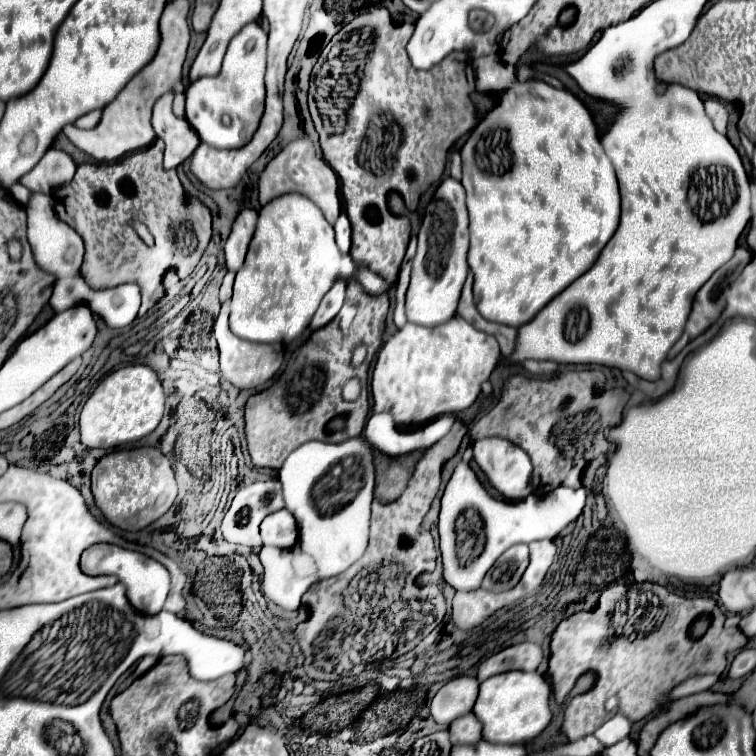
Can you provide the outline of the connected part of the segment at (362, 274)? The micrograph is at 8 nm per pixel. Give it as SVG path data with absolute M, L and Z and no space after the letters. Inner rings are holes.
M296 192L282 194L262 206L258 214L246 262L238 270L234 282L230 330L238 338L250 342L292 342L306 330L322 296L330 290L336 278L346 282L350 278L358 278L370 296L380 296L394 286L382 276L354 266L350 256L340 254L334 242L334 228L310 198ZM316 278L320 280L314 282Z

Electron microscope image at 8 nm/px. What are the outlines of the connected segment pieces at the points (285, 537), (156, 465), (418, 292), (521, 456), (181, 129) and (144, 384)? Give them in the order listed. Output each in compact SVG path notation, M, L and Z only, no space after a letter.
M284 508L268 514L260 524L262 542L278 548L290 548L298 538L298 528L294 516Z
M158 448L116 450L98 460L92 470L92 494L96 506L114 526L122 530L142 530L158 520L176 498L176 480L170 460Z
M446 178L426 208L418 234L418 254L412 262L412 280L406 294L408 322L438 326L456 316L460 290L468 274L468 210L464 188L458 180Z
M482 438L482 440L476 440L472 444L472 450L474 450L474 460L480 466L480 470L486 474L488 482L504 498L522 500L522 498L526 498L532 492L532 488L530 488L532 464L530 464L528 454L520 446L516 446L516 444L512 444L512 442L504 440L504 438Z
M170 90L156 100L152 114L154 132L166 144L166 170L176 168L186 158L190 158L190 154L200 142L194 128L186 120L180 120L172 114L172 100L174 92Z
M136 364L110 372L90 394L80 412L80 440L88 448L120 448L148 436L162 420L164 392L150 366Z

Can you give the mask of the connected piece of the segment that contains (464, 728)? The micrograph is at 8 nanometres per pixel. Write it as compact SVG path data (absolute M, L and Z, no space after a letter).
M468 712L460 718L456 718L450 724L448 732L450 732L452 744L474 744L482 738L482 724L478 722L478 718L472 712Z

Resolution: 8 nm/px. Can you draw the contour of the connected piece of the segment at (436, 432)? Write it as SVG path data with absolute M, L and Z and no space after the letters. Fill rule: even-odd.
M380 412L368 418L364 436L374 444L376 450L388 456L402 456L412 450L430 448L448 434L454 422L456 418L452 414L444 414L420 428L408 430L408 428L398 428L388 412Z

